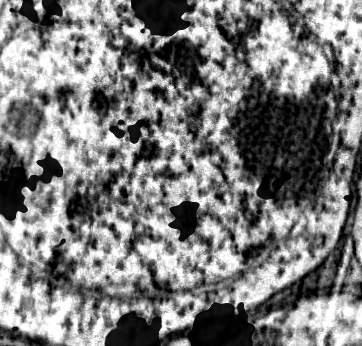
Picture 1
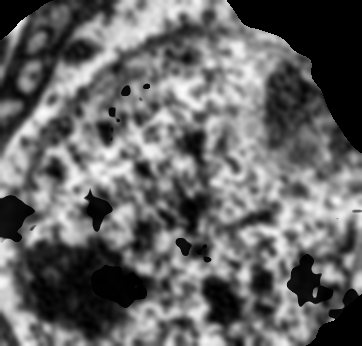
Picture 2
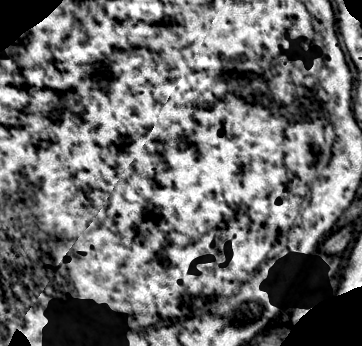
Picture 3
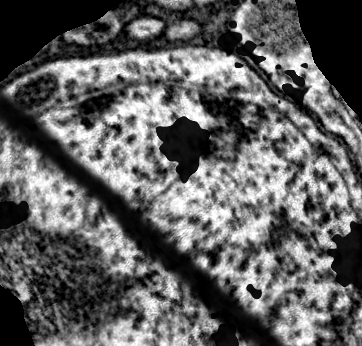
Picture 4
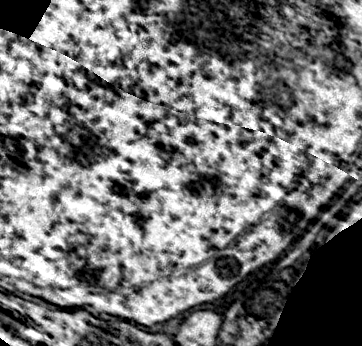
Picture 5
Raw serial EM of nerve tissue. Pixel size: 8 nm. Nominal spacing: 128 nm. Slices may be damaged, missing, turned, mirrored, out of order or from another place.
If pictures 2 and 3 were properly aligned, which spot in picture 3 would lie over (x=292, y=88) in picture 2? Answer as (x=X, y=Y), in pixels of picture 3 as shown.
(x=21, y=290)

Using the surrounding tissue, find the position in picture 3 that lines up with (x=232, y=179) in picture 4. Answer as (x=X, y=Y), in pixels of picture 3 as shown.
(x=252, y=105)

